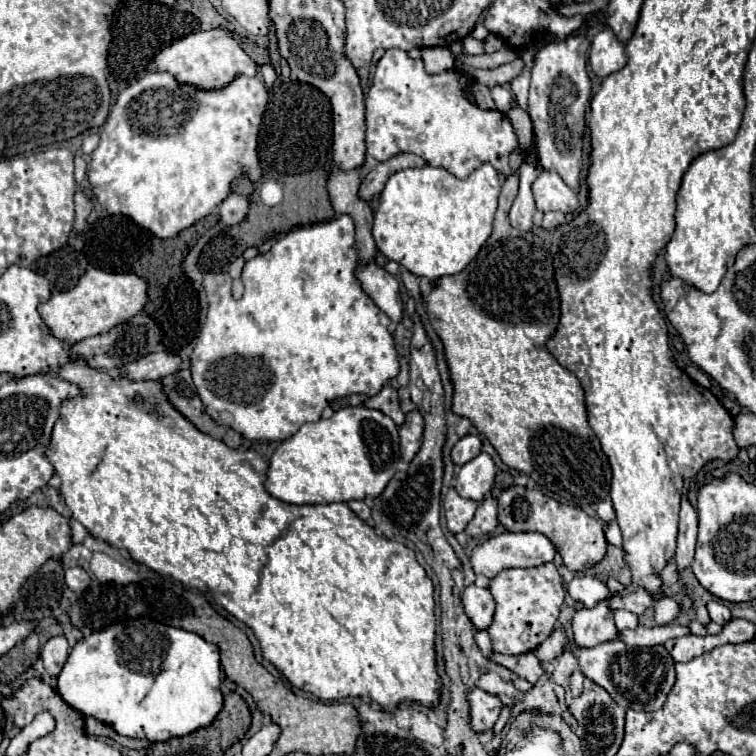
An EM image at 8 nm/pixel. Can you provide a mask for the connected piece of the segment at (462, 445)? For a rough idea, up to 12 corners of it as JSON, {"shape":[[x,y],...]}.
{"shape":[[465,435],[451,451],[455,465],[481,453],[481,439]]}

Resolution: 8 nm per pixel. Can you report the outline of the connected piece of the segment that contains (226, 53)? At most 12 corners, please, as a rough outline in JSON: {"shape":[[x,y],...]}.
{"shape":[[229,29],[191,33],[155,63],[181,83],[223,87],[255,61]]}

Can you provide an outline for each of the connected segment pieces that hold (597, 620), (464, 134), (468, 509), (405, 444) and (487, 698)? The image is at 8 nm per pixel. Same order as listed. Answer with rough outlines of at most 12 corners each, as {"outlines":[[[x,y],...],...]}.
{"outlines":[[[609,599],[573,617],[577,647],[617,639]],[[387,49],[365,95],[367,153],[467,179],[511,175],[505,113],[461,69]],[[455,489],[443,499],[447,529],[465,531],[479,503]],[[407,413],[399,427],[401,457],[411,461],[423,441],[423,417]],[[481,691],[467,693],[469,725],[483,733],[493,729],[503,703]]]}

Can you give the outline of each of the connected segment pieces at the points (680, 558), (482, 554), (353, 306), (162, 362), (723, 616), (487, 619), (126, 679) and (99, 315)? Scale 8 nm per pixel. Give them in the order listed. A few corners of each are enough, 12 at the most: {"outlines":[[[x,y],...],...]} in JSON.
{"outlines":[[[681,497],[677,569],[691,565],[697,541],[697,511]],[[505,531],[473,549],[471,567],[493,579],[509,567],[553,561],[545,535]],[[349,215],[207,273],[207,413],[285,441],[397,377]],[[155,351],[119,371],[131,379],[161,379],[181,367],[177,353]],[[709,601],[711,619],[723,625],[732,618],[729,607],[721,601]],[[473,585],[461,595],[477,629],[487,629],[495,613],[489,589]],[[149,617],[79,639],[57,691],[123,737],[223,707],[219,647]],[[89,269],[39,305],[71,345],[135,317],[147,281]]]}

